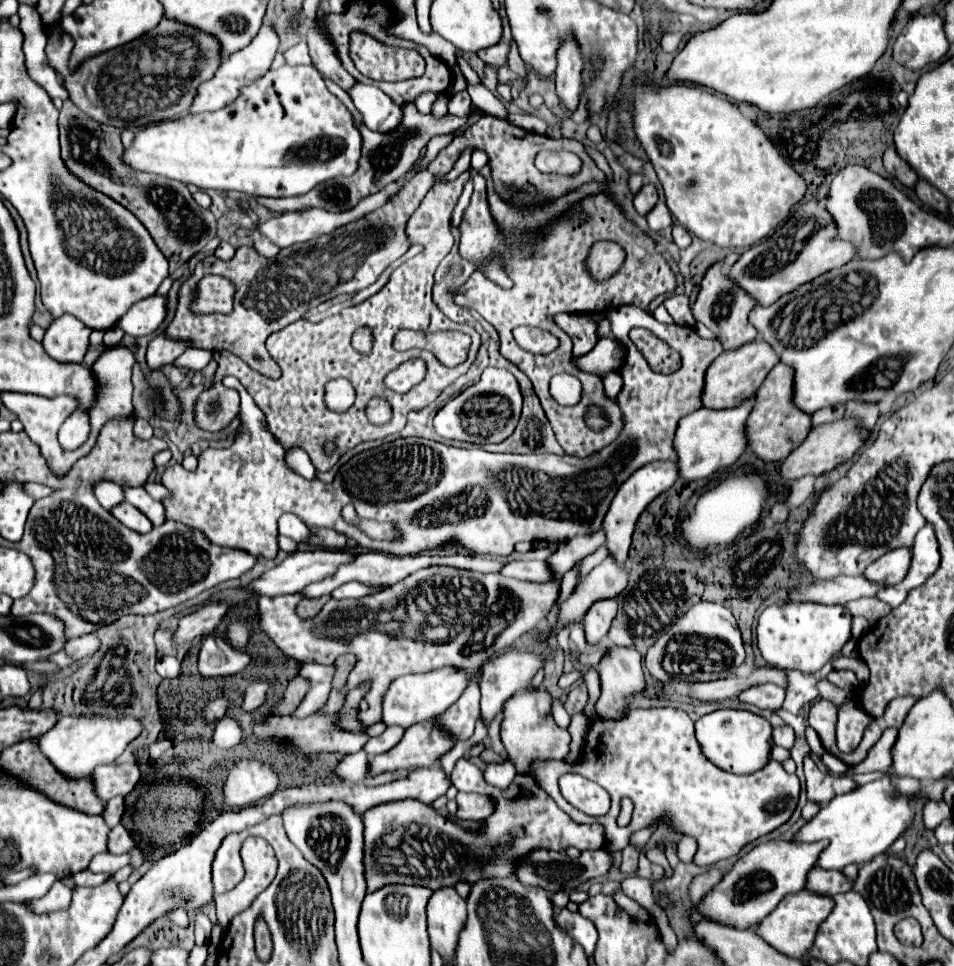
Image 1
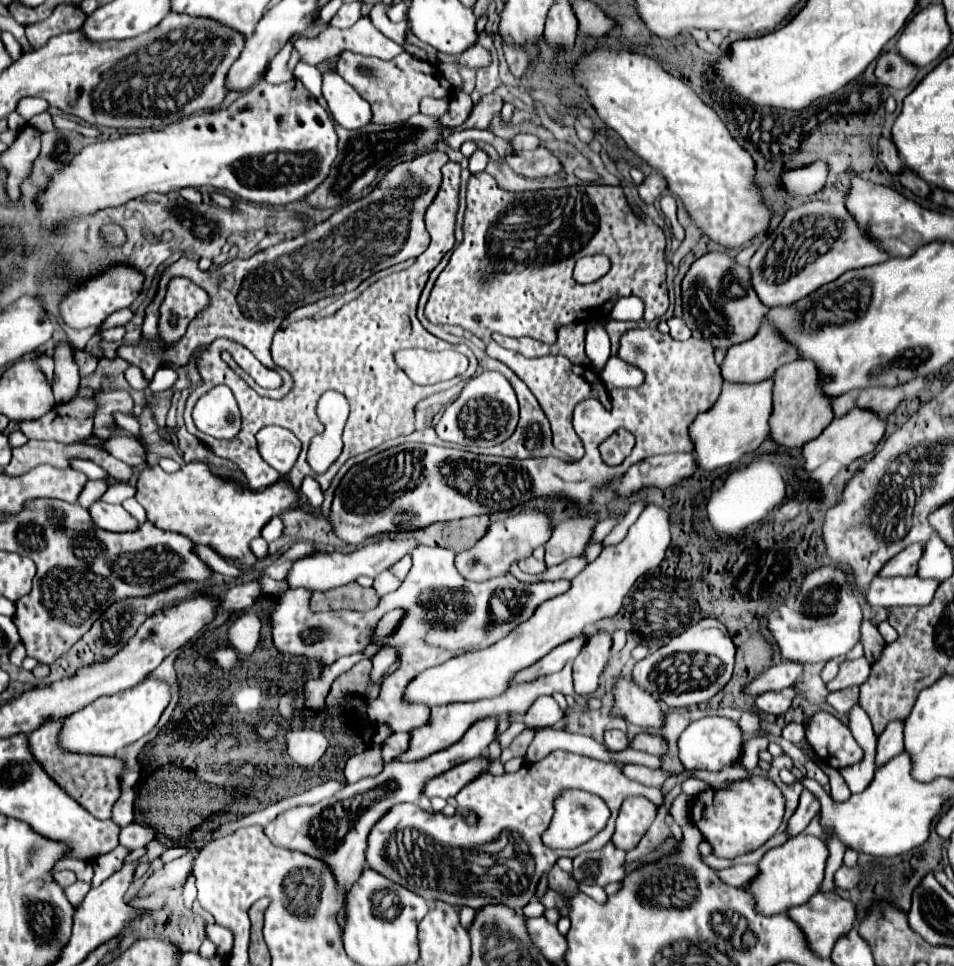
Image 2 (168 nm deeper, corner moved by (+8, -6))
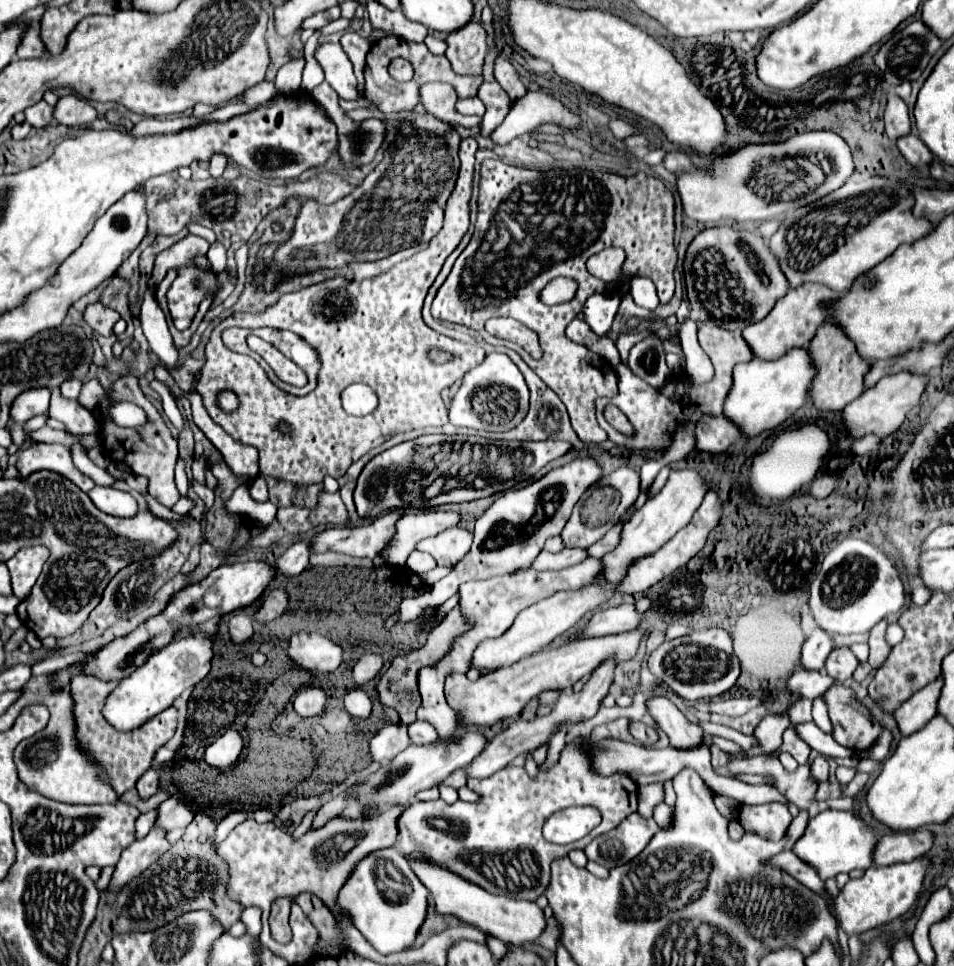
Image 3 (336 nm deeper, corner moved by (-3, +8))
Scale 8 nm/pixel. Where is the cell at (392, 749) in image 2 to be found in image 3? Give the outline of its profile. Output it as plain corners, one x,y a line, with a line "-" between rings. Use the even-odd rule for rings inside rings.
413,722
409,726
409,736
413,744
433,744
437,740
437,732
429,722

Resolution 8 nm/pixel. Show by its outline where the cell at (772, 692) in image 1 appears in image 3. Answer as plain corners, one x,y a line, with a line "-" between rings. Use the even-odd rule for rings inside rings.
801,668
787,682
791,692
797,692
799,696
805,696
811,700
823,696
823,692
829,690
829,686
833,686
833,684
835,684
835,678
829,678
829,674
823,674
819,670
809,672
809,670
801,670

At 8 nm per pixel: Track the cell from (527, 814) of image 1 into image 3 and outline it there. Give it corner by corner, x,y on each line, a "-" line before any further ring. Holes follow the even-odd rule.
575,740
565,746
561,752
561,760
545,774
539,772
539,778
533,780
525,772
525,768
507,766
495,772
489,778
468,778
467,786
481,796
481,802
455,802
445,804
443,800
435,802
415,802
411,804
403,816
399,818
399,842
395,848
403,854
409,852
425,852
437,864
447,866
449,870
465,876
469,882
479,884
491,894
509,894
505,884
505,868
503,856
519,856
521,852
529,852
537,864
539,874
529,876
529,900
535,902
549,886
549,864
559,856
567,856
571,850
583,850
593,838
617,828
621,820
625,820
631,812
637,810
637,784
627,774
613,774
609,778
601,778
593,774
589,766
587,746
589,740
-
595,796
601,796
601,824
587,838
569,846
555,846
547,842
541,834
545,820
563,808
569,806
591,806
595,804
-
465,830
467,836
451,836

